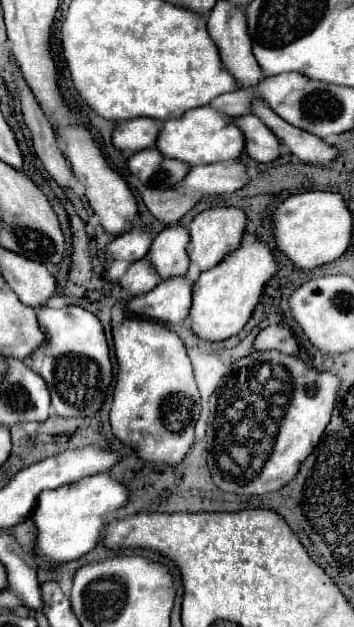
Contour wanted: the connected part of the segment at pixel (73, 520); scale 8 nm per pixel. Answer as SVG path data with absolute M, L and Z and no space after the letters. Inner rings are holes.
M107 473L81 477L79 481L67 483L53 491L39 495L39 509L33 511L37 525L37 553L55 563L75 561L89 553L101 539L105 529L105 515L121 509L129 499L129 487Z

